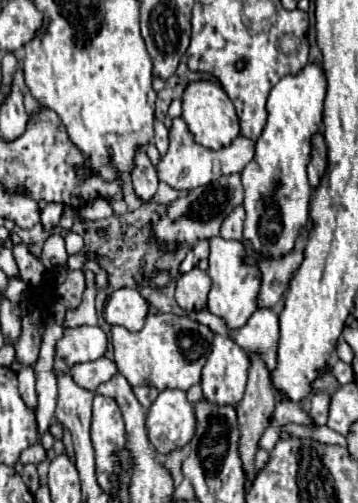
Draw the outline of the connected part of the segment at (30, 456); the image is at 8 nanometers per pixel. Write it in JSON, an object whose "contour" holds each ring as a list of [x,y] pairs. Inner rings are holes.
{"contour":[[[40,443],[28,447],[28,449],[20,455],[20,461],[22,461],[24,465],[26,465],[26,463],[34,463],[34,465],[38,465],[38,463],[42,463],[44,459],[46,459],[46,451],[44,451],[44,447],[42,447]]]}

